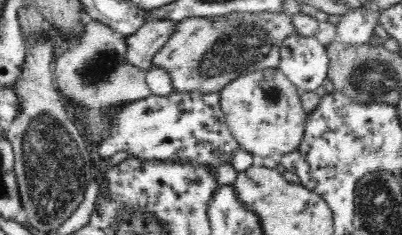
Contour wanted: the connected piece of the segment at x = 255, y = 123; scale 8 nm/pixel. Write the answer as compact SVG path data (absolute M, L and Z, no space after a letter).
M279 67L252 70L226 85L219 92L221 111L239 146L257 160L267 157L279 160L296 154L307 117L297 91Z

